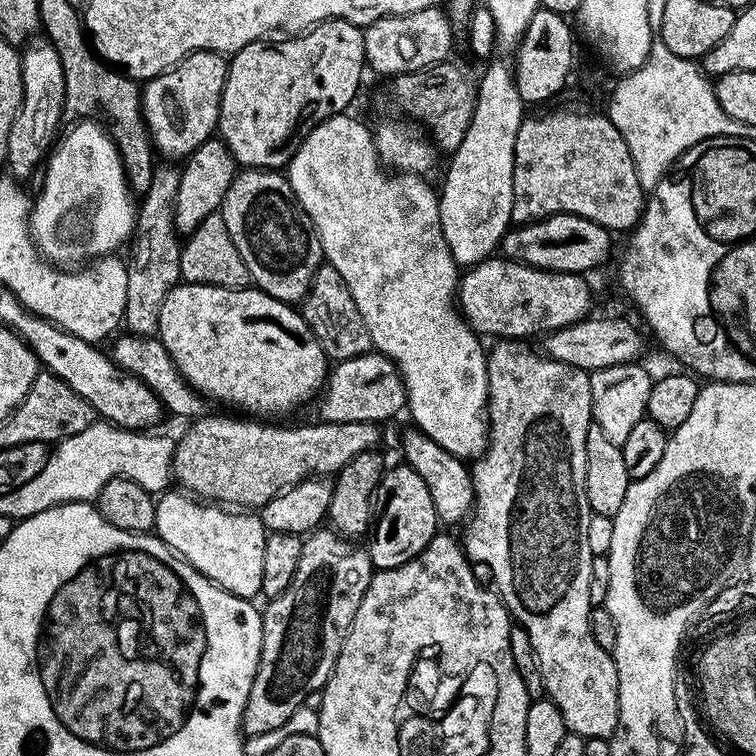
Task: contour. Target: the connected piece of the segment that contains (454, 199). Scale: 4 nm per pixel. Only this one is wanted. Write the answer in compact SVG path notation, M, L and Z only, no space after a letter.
M498 56L488 62L488 68L477 83L471 124L458 150L449 159L446 180L438 194L443 237L457 265L462 268L489 259L513 223L514 145L518 127L526 118L526 105L518 94L511 59Z

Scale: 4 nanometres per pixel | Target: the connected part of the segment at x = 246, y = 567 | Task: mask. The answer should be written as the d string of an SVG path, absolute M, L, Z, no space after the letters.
M168 490L156 500L156 527L155 535L161 542L172 549L176 555L181 556L187 564L194 566L207 580L213 580L222 590L243 600L252 600L261 595L262 586L262 557L266 551L268 536L259 515L248 510L229 510L224 506L217 506L212 502L205 502L193 498L183 491Z

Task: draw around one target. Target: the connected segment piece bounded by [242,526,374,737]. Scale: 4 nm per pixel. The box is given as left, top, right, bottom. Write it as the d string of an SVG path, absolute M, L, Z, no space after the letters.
M321 526L315 529L304 540L302 558L298 558L298 570L294 570L290 586L286 586L282 595L271 597L267 601L268 605L263 605L262 650L244 707L242 732L245 737L277 730L295 711L305 706L307 696L315 697L330 678L338 662L342 642L354 622L354 614L358 614L358 606L362 606L362 598L374 575L367 547L355 548L352 544L355 543L349 542L331 527Z

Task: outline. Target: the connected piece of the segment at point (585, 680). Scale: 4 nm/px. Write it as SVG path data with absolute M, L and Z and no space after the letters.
M500 338L487 353L488 357L488 406L486 419L488 431L486 433L486 447L482 455L471 465L472 489L476 495L470 519L463 525L462 543L464 553L473 565L485 564L492 575L491 583L501 600L508 607L508 615L519 627L530 634L530 642L534 646L534 654L538 658L538 666L542 670L544 690L547 699L562 710L562 718L566 722L568 731L577 732L585 738L608 738L615 732L620 717L618 706L618 670L613 653L598 646L591 633L591 612L593 604L590 602L590 566L592 565L592 551L586 543L586 526L590 526L593 510L586 498L586 434L594 427L592 423L592 399L590 398L590 375L581 368L566 366L566 362L551 360L539 351L531 352L523 348L521 341L516 338Z

